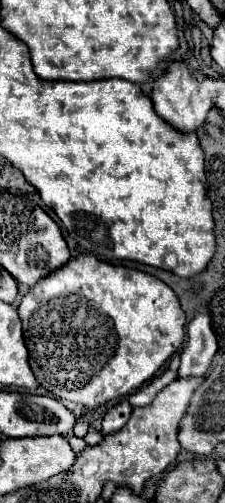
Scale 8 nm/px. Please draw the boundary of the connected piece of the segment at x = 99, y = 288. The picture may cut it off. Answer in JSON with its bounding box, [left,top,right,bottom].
[17,255,187,409]

